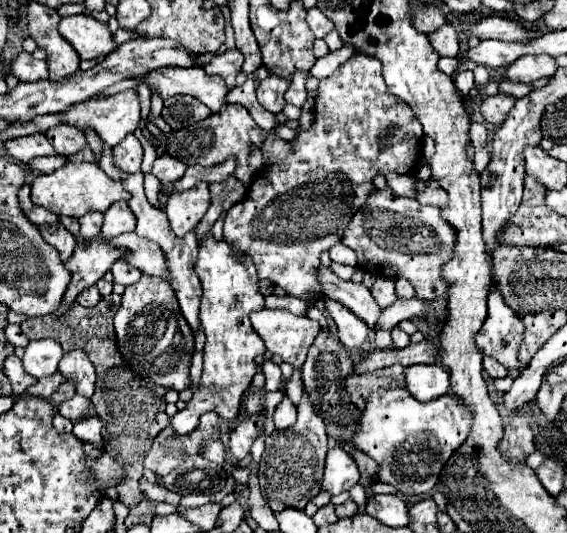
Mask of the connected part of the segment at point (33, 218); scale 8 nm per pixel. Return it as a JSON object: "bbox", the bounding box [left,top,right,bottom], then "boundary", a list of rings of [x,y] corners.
{"bbox":[18,184,60,224],"boundary":[[[24,184],[22,190],[18,192],[18,200],[20,200],[20,208],[22,212],[28,216],[30,222],[34,224],[52,224],[52,222],[58,222],[60,218],[56,214],[50,214],[48,210],[44,210],[42,206],[36,206],[32,200],[30,200],[30,184]]]}

